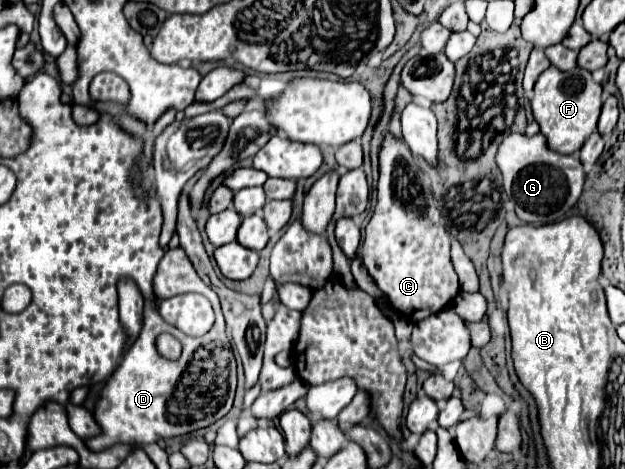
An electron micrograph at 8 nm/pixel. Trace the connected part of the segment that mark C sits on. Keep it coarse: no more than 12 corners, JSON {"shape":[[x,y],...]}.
{"shape":[[403,141],[379,155],[361,261],[411,323],[459,293],[449,233]]}

